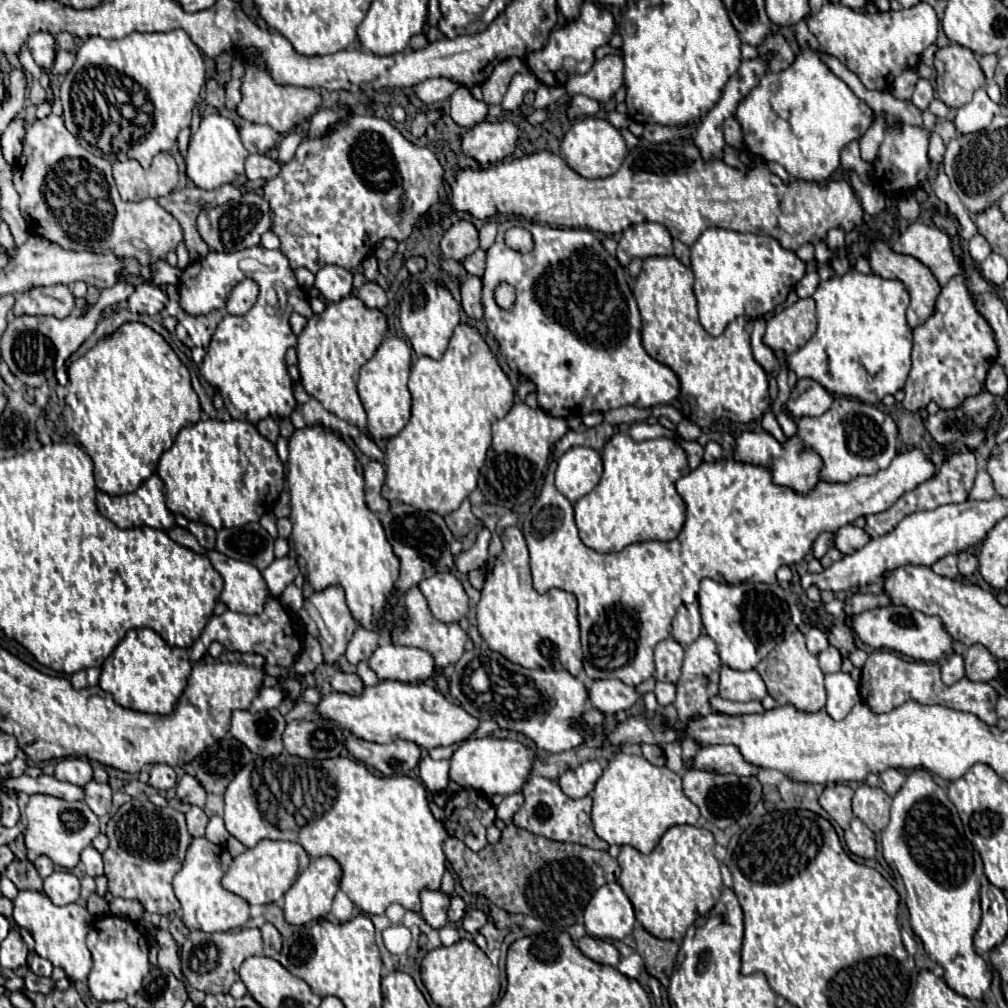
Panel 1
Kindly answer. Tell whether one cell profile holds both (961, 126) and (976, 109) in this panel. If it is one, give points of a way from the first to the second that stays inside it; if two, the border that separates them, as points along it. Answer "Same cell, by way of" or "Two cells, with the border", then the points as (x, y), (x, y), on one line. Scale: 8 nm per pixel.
Same cell, by way of (969, 118)

